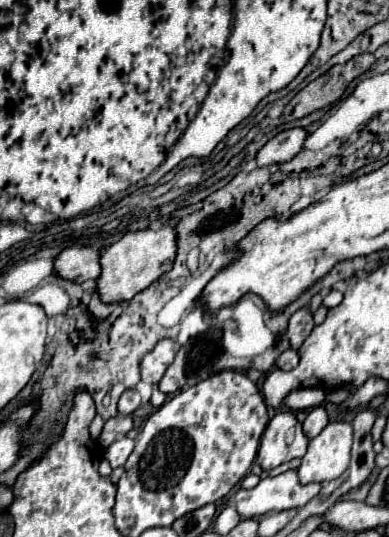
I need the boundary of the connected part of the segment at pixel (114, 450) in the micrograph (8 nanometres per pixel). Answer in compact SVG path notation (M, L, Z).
M121 437L121 439L117 439L111 447L107 447L105 459L111 463L113 469L115 469L115 467L121 467L121 465L125 465L129 453L133 451L133 445L135 445L135 443L133 443L131 437Z

